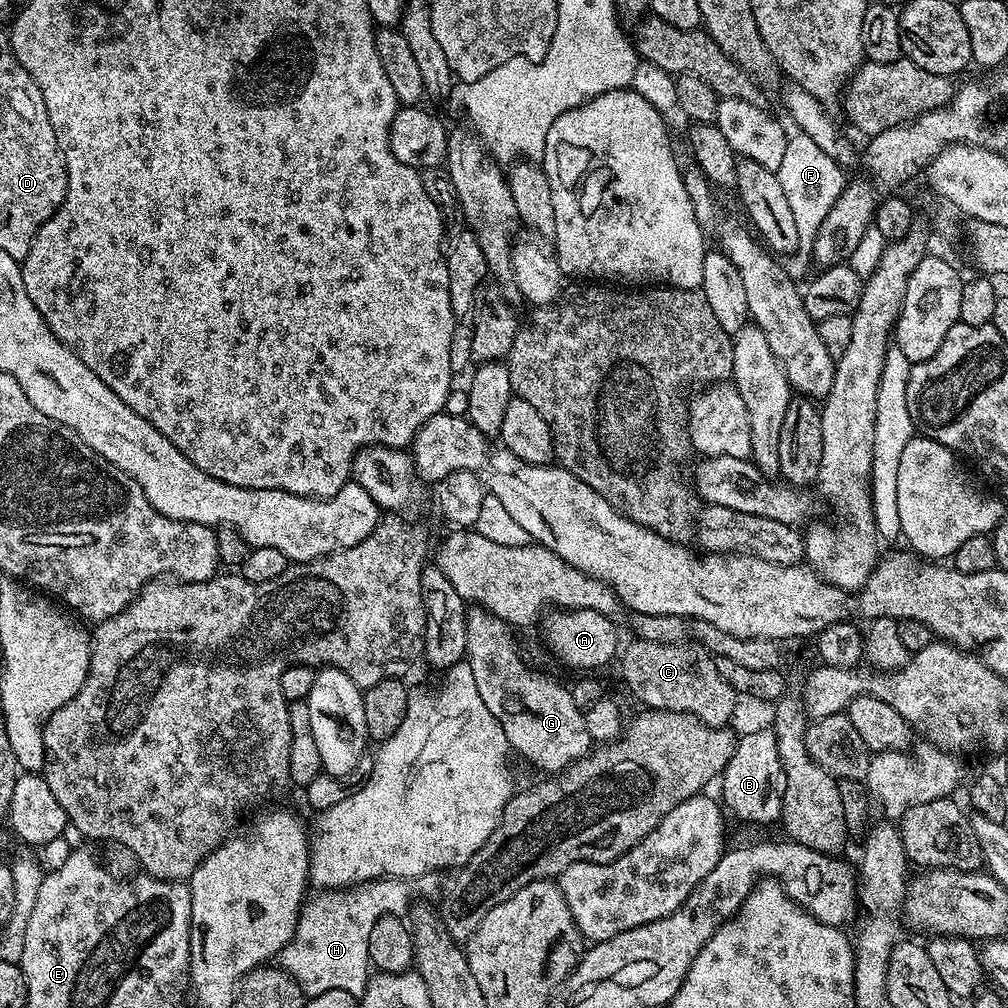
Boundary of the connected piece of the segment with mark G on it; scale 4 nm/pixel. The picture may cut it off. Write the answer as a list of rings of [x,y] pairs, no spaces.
[[[472,606],[467,609],[468,617],[466,618],[466,662],[470,666],[470,671],[474,673],[474,682],[478,686],[478,694],[482,698],[482,702],[486,702],[486,707],[490,709],[490,714],[494,714],[494,718],[498,718],[498,722],[502,726],[502,730],[508,739],[508,747],[513,753],[516,752],[520,756],[525,756],[530,763],[536,768],[541,768],[544,774],[559,774],[569,766],[576,763],[577,760],[583,760],[585,756],[593,751],[594,741],[590,730],[586,730],[586,722],[584,721],[584,713],[578,706],[574,706],[574,699],[571,697],[571,691],[567,687],[563,688],[558,681],[552,676],[547,676],[544,672],[535,672],[526,661],[520,657],[520,648],[516,645],[516,640],[512,637],[514,633],[513,625],[508,624],[502,618],[498,618],[494,614],[490,614],[487,609]]]

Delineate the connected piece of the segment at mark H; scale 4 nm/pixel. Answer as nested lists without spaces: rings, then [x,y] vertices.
[[[385,878],[368,880],[365,884],[351,886],[336,886],[331,890],[320,890],[317,896],[309,895],[305,899],[300,916],[296,919],[296,929],[289,942],[278,953],[279,967],[289,972],[298,982],[305,997],[326,994],[326,990],[346,990],[346,994],[359,997],[368,985],[370,963],[367,946],[369,945],[370,930],[384,915],[403,917],[409,911],[414,897],[408,889],[409,881],[404,878]]]

